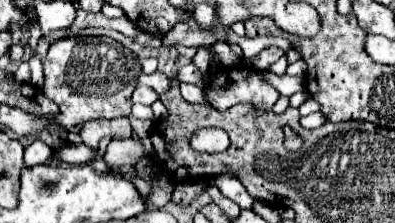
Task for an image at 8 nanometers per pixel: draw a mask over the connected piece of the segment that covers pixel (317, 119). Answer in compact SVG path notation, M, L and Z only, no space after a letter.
M314 112L314 114L308 114L304 118L300 118L300 124L308 130L314 130L314 128L320 128L322 124L326 122L326 116L322 112Z

